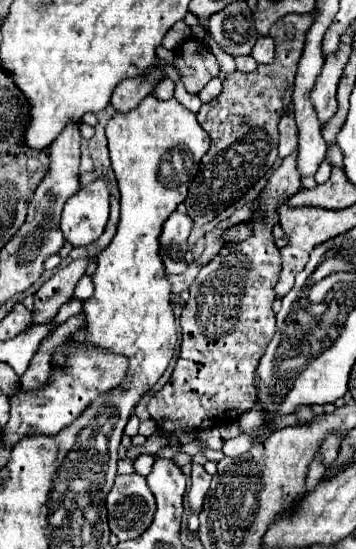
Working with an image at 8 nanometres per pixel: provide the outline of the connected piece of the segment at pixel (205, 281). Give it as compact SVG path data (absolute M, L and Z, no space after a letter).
M293 152L281 162L281 166L273 172L267 186L259 194L259 202L255 204L251 218L241 222L251 226L253 230L251 236L239 244L225 244L221 252L199 270L197 278L189 288L191 298L187 300L181 312L183 344L181 344L179 360L175 364L169 384L165 384L159 392L151 396L151 402L147 406L151 418L165 432L205 430L205 428L223 426L227 422L237 420L243 412L255 406L257 392L253 388L253 372L259 364L259 358L265 352L265 344L269 344L269 340L275 334L275 312L271 310L275 300L273 284L277 284L277 276L281 274L281 250L275 246L275 238L271 230L279 224L277 218L279 206L287 202L301 188L299 174L295 170L295 156L297 152Z

